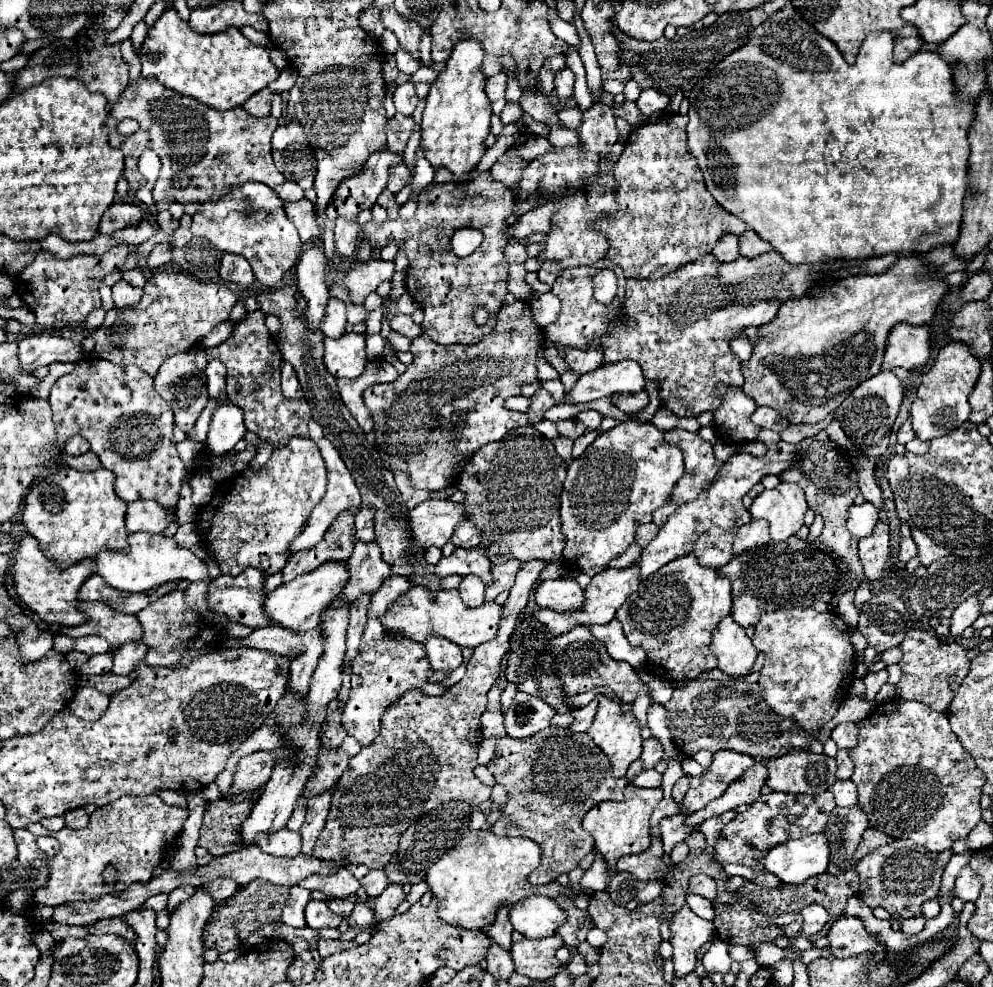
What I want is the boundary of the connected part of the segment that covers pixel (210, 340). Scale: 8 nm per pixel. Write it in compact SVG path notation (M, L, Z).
M228 320L228 322L224 322L224 324L218 324L200 344L204 346L204 348L214 348L214 346L218 346L218 344L222 344L224 340L228 340L230 338L230 334L232 334L232 330L234 330L234 324Z

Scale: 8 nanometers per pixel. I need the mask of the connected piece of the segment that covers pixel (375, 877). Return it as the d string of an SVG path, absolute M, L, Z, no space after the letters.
M370 870L370 872L360 880L360 884L362 884L362 888L366 890L368 898L376 898L376 896L380 896L380 894L386 890L388 878L386 878L384 870Z

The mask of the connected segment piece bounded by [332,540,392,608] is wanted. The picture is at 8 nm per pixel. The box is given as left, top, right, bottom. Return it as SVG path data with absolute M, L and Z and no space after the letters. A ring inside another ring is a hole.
M358 540L352 556L348 558L348 568L352 568L348 588L344 588L344 596L334 600L332 608L352 606L362 594L376 592L380 584L392 576L388 564L380 558L380 546L376 542Z

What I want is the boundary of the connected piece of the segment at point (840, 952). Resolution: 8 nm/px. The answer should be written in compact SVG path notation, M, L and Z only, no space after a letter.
M856 916L838 918L828 932L828 940L836 958L850 958L850 956L858 956L862 952L872 952L880 948L868 936L862 920Z

